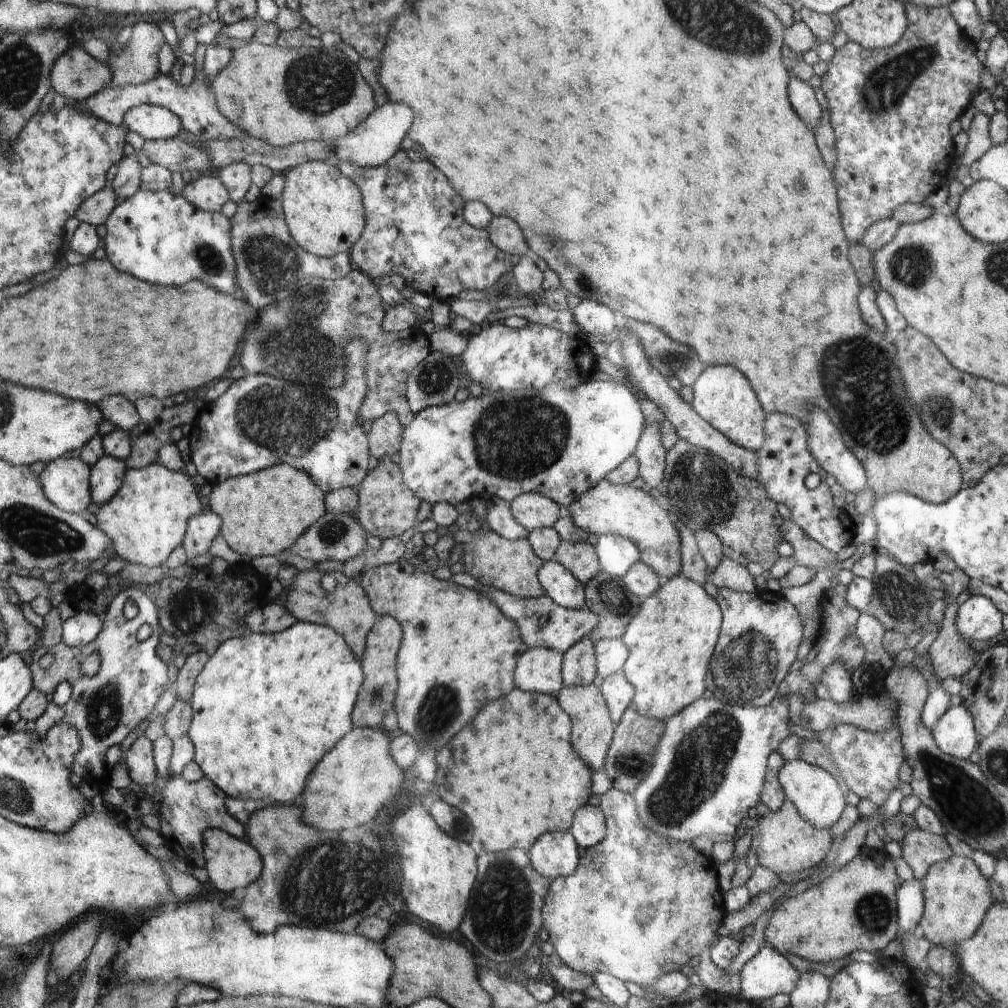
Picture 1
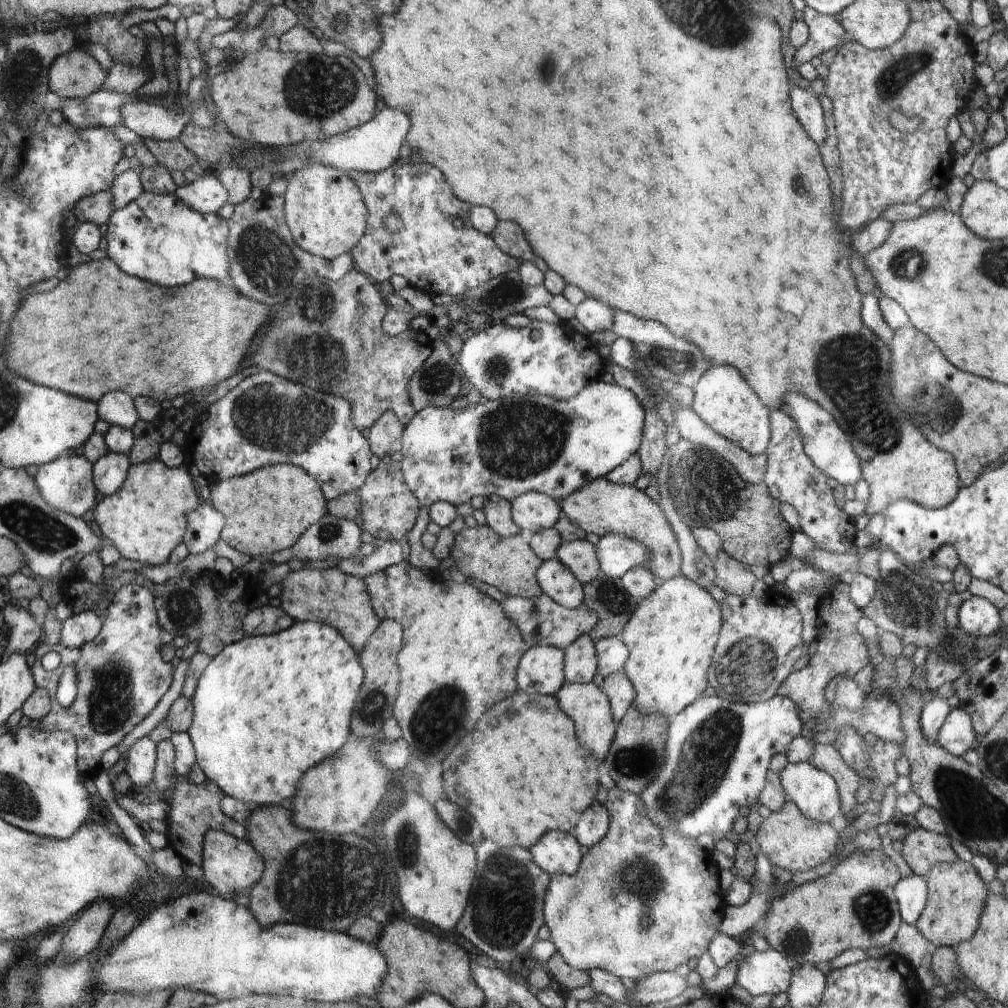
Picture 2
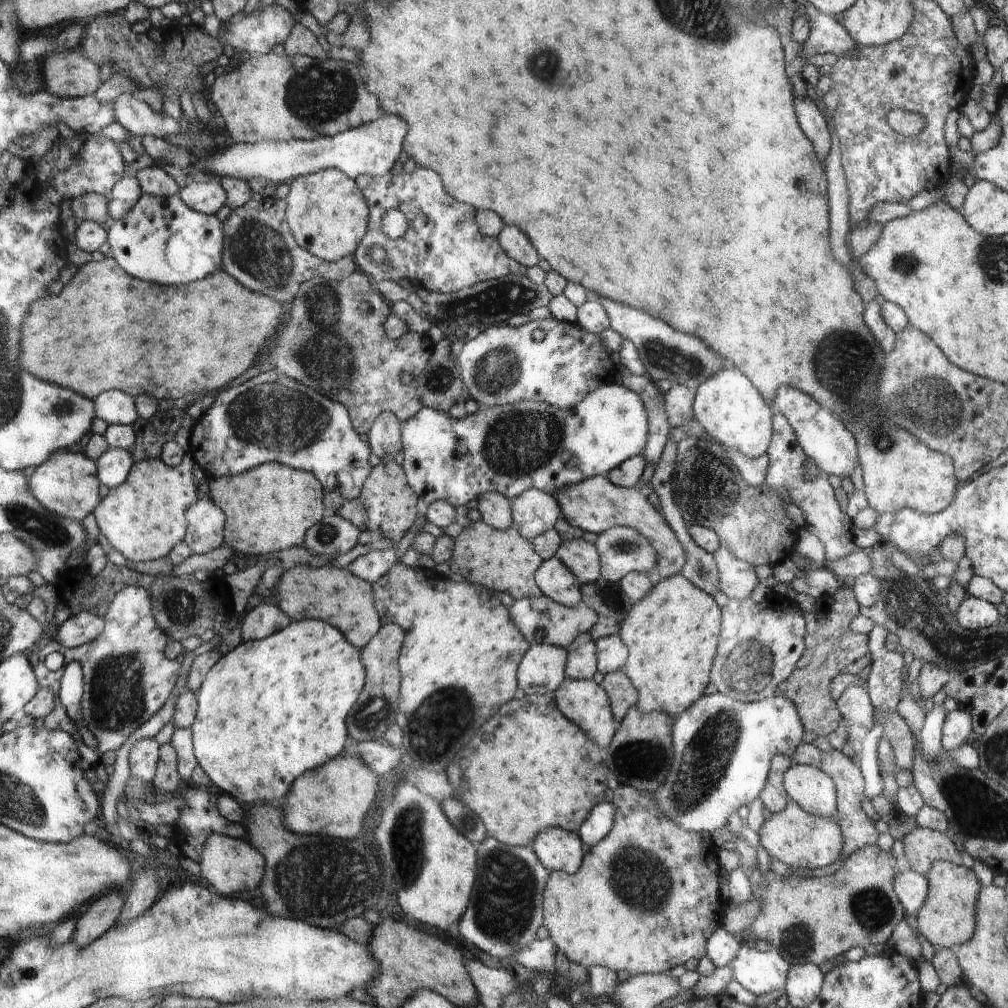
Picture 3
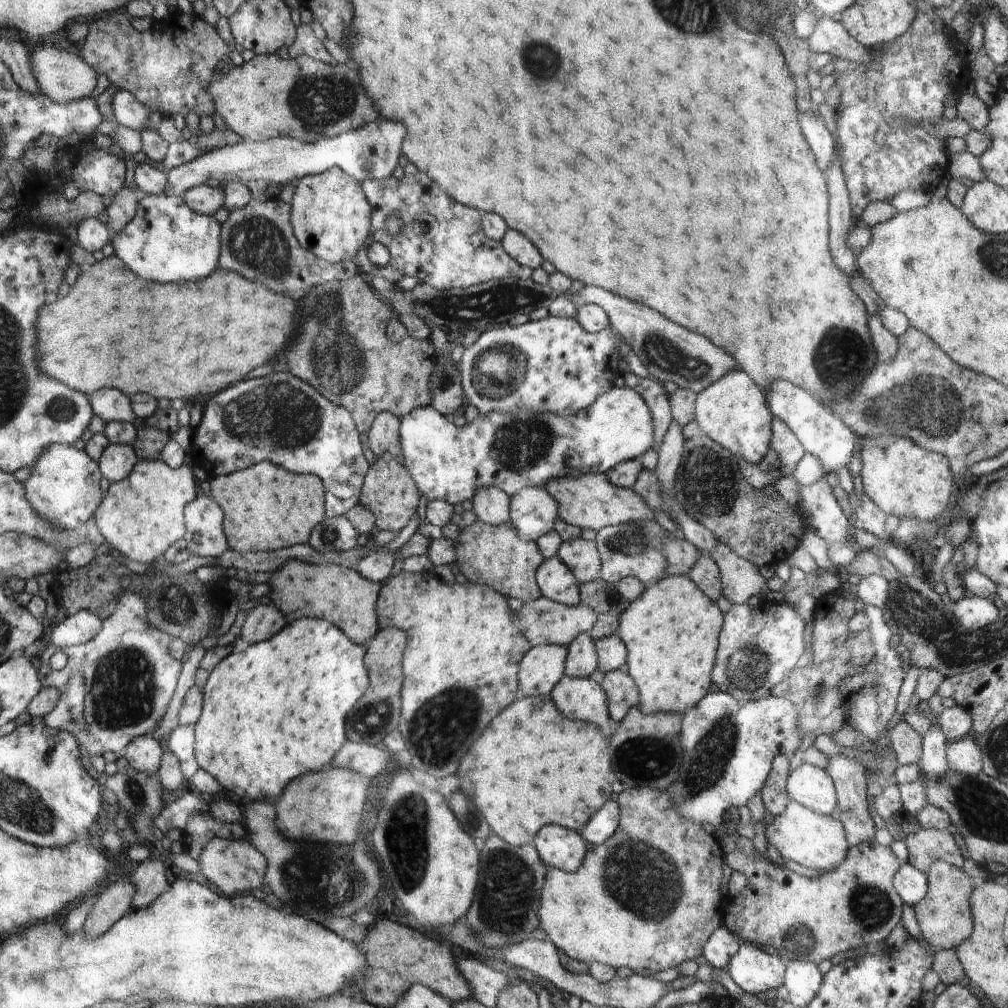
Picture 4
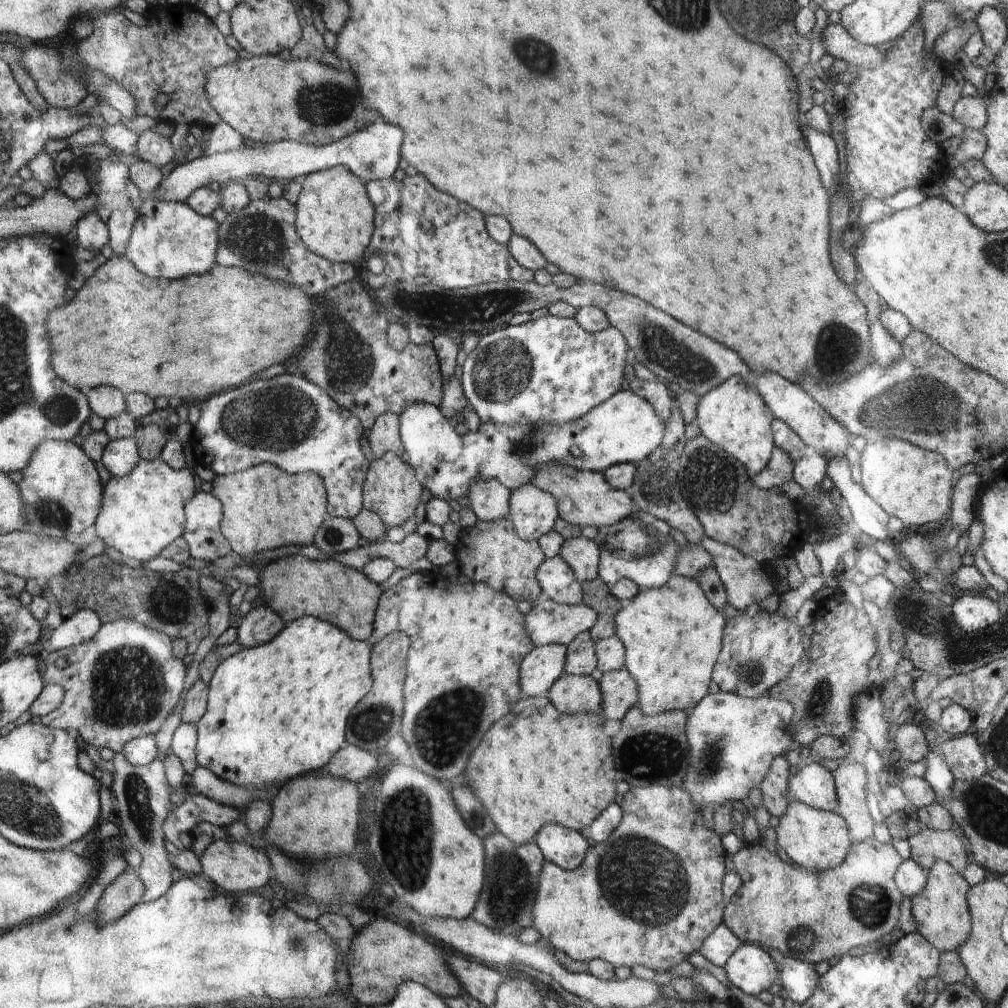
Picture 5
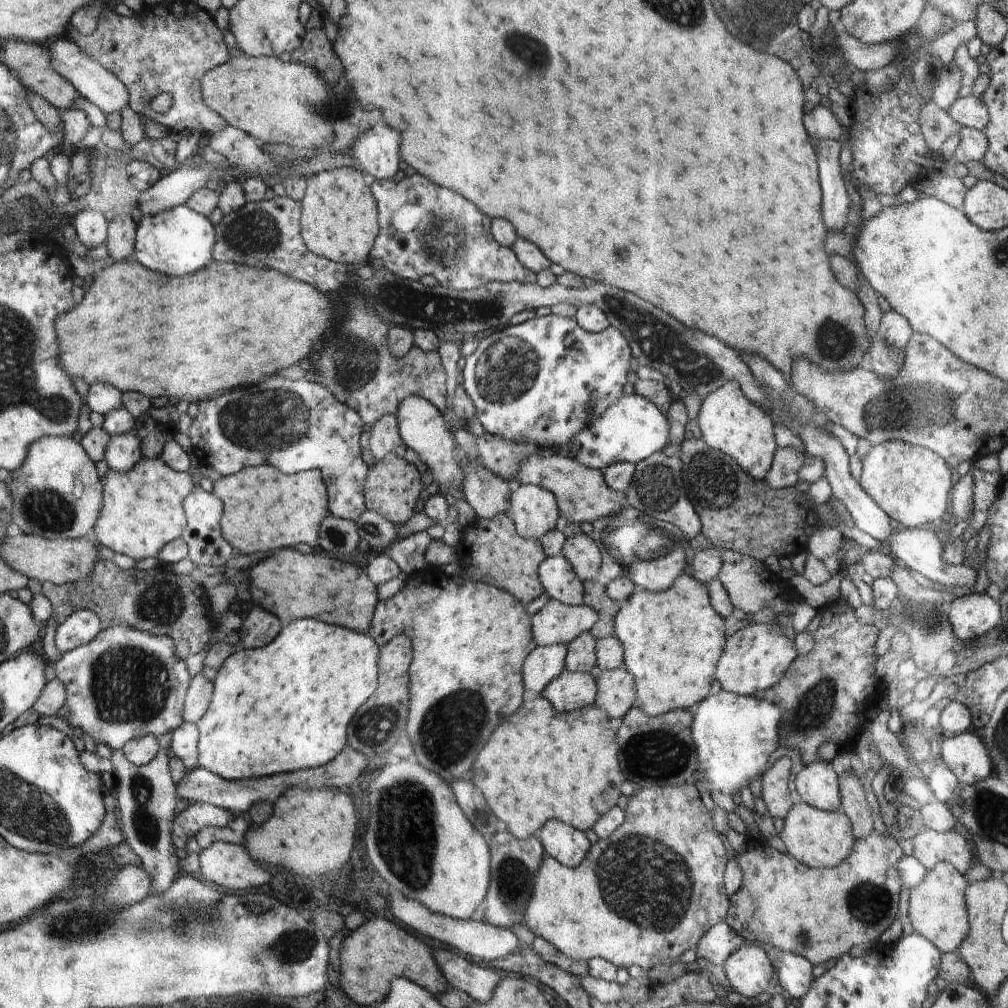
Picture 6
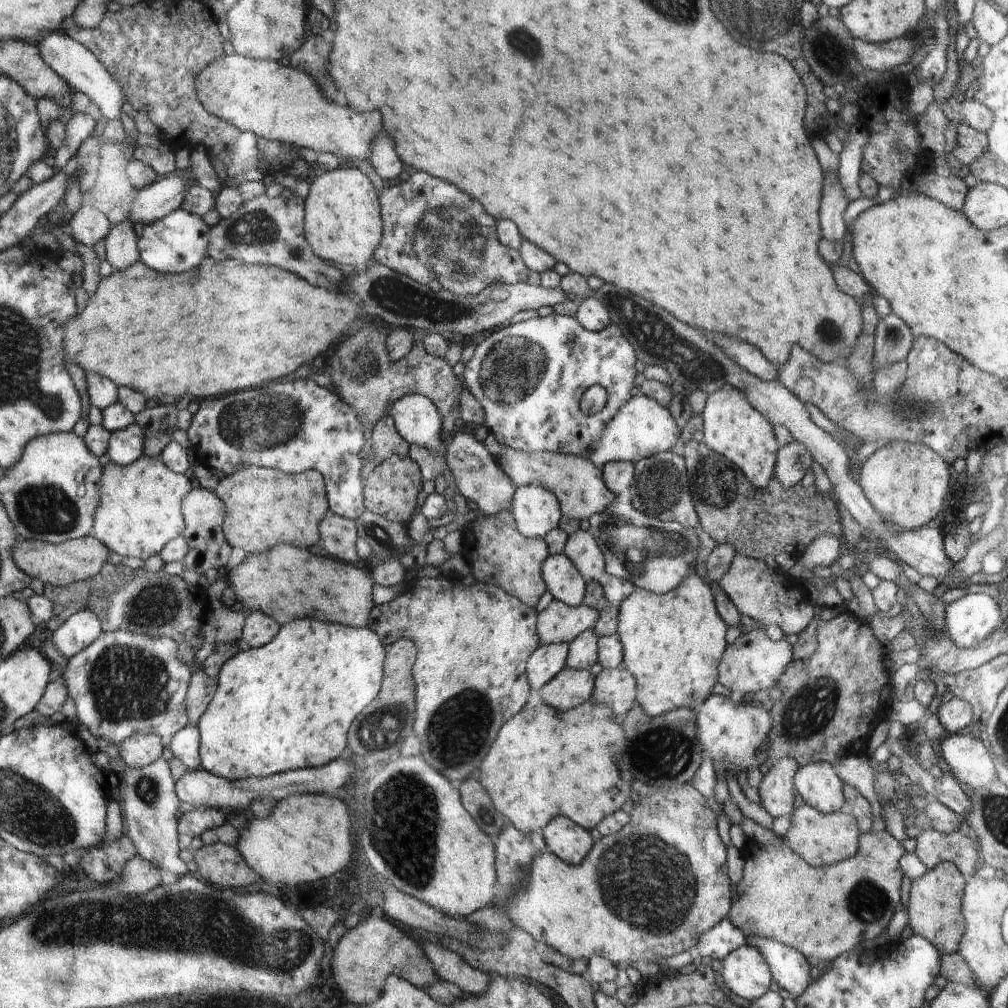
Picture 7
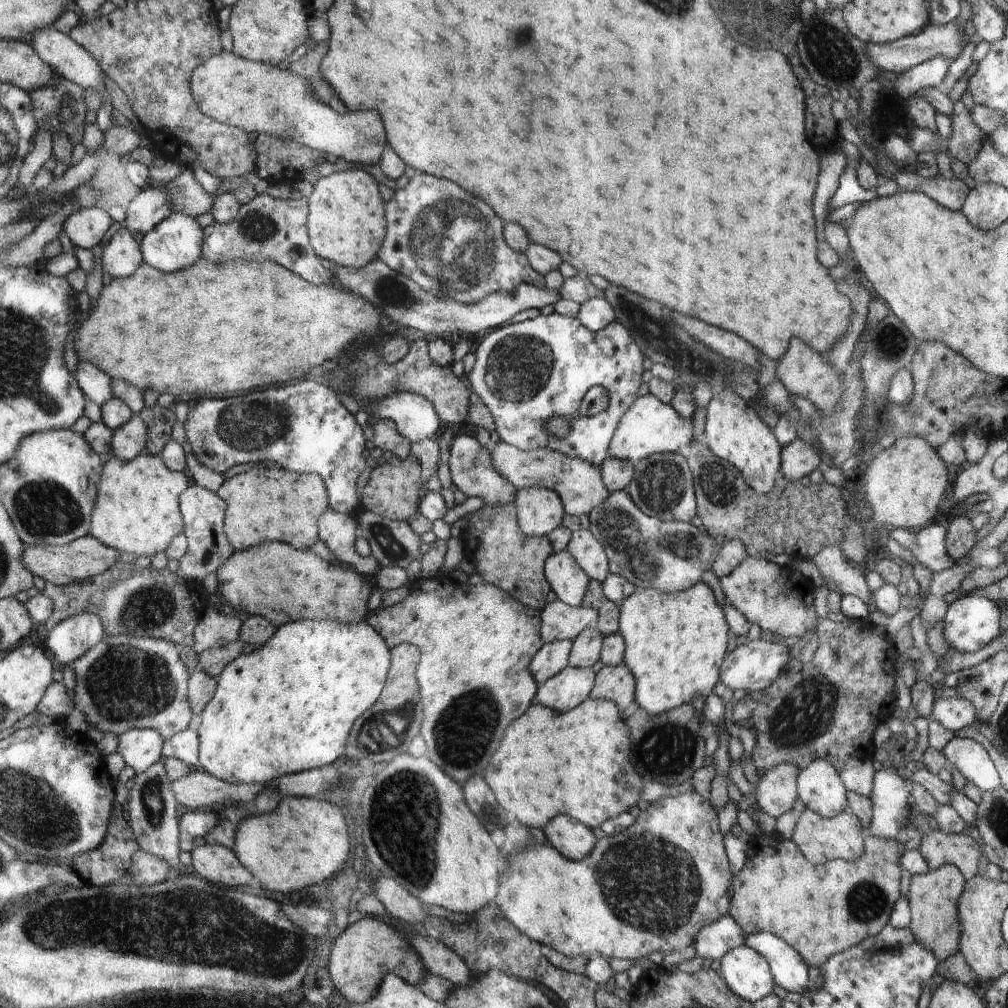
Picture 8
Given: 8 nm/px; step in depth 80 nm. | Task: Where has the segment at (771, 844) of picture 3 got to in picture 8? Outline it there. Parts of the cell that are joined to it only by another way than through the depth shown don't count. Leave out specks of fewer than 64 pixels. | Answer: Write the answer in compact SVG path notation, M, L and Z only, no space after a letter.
M806 807L796 821L792 840L814 865L823 865L834 859L856 862L865 853L865 830L860 819L850 810L847 813L840 813L838 817L827 819Z

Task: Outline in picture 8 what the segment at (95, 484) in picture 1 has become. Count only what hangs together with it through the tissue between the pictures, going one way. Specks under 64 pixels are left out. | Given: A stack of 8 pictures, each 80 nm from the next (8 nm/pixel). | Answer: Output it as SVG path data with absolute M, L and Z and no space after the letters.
M133 414L125 425L113 430L112 450L116 457L125 461L132 460L146 451L148 436L146 422L139 414Z

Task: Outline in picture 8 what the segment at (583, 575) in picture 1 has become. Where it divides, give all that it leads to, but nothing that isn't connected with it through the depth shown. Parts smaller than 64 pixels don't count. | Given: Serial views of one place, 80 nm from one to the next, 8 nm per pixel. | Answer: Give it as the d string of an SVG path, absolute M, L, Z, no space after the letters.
M580 528L573 531L566 549L587 572L590 579L602 583L602 580L609 576L610 562L607 553L590 529Z

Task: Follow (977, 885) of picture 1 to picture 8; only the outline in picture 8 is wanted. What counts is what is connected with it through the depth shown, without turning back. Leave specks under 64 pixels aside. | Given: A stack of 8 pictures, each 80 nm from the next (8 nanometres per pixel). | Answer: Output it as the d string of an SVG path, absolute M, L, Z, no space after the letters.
M947 864L928 872L913 874L908 895L911 910L910 930L927 951L944 960L959 952L961 928L958 914L958 899L964 890L966 879L959 867Z

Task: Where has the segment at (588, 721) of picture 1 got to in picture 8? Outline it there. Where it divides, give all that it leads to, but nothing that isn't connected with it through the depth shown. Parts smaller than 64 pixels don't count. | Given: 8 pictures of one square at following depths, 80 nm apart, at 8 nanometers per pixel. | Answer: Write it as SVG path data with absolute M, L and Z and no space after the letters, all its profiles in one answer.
M570 664L540 685L536 700L552 710L572 710L591 696L596 674L592 667L574 668Z

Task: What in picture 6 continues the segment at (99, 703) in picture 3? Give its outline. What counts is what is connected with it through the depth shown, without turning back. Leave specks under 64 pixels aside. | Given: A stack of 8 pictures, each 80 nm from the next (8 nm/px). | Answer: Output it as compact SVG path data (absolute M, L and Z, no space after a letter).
M124 625L113 626L111 629L102 628L94 641L62 653L58 662L50 664L55 670L56 678L64 683L67 692L65 704L70 708L66 718L62 721L55 718L52 722L76 733L89 734L98 744L107 744L112 750L121 749L131 739L146 735L161 737L174 732L184 723L183 710L190 676L186 664L174 656L172 637Z

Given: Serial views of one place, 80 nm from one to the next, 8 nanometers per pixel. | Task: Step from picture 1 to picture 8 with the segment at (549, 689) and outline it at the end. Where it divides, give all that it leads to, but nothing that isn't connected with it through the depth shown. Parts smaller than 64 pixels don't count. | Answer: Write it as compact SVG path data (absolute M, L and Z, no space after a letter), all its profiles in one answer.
M568 639L545 642L528 665L534 680L542 684L566 668L570 664L572 646L574 642Z

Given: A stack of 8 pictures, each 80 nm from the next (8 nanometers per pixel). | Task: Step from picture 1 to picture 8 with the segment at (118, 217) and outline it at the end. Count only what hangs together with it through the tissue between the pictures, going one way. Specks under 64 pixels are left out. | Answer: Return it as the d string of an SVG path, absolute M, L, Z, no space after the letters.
M172 212L170 217L159 222L139 244L143 262L164 272L184 270L194 264L203 254L203 228L194 217Z

